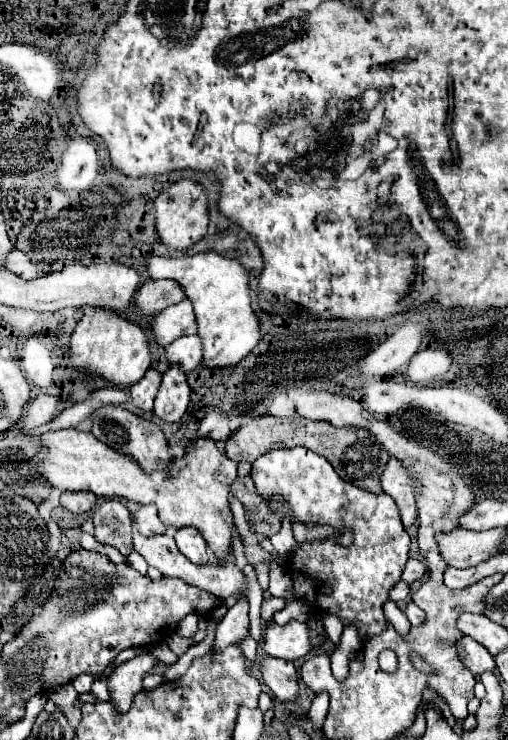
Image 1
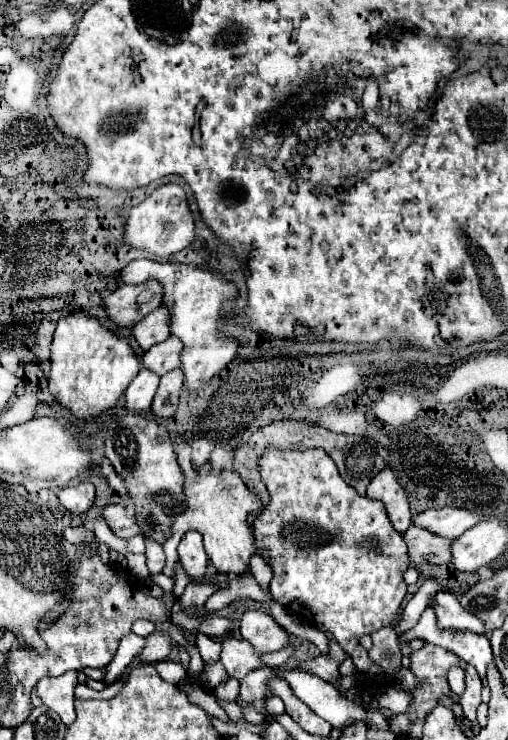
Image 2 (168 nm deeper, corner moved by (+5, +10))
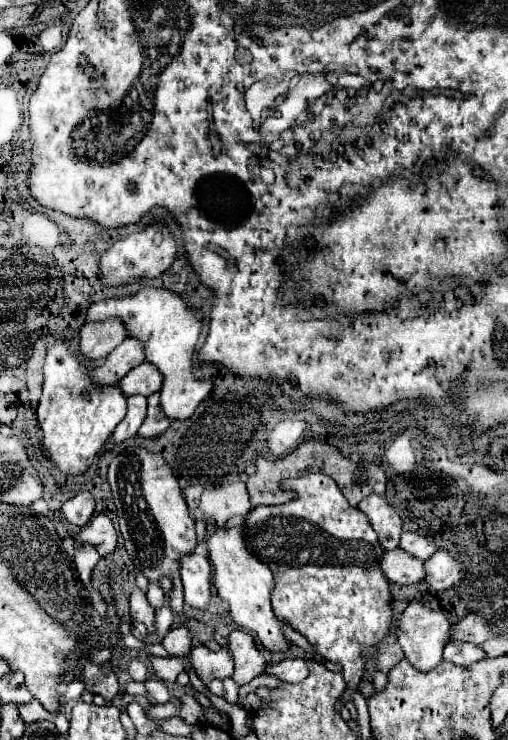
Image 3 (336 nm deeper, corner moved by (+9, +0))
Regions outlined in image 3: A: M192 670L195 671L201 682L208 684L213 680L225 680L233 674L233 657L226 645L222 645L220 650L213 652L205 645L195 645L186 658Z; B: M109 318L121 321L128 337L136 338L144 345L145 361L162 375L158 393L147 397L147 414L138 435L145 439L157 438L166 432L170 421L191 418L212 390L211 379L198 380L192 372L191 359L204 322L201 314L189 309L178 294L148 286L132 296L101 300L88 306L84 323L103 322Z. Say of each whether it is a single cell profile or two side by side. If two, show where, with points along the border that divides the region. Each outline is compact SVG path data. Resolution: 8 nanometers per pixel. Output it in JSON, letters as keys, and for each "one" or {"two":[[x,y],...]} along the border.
{"A":"one","B":{"two":[[158,393],[161,411],[169,421]]}}

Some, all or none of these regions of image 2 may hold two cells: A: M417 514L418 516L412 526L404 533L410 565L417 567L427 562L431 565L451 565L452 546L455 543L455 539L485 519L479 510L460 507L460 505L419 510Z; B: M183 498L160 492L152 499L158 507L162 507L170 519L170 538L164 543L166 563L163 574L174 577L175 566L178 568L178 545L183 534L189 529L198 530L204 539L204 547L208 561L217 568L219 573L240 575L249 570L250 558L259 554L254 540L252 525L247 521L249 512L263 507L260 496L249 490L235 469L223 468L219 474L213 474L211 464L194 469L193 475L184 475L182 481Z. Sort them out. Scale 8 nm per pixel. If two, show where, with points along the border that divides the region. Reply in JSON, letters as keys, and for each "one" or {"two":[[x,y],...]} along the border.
{"A":{"two":[[412,524],[427,527],[433,532],[454,539]]},"B":"one"}

